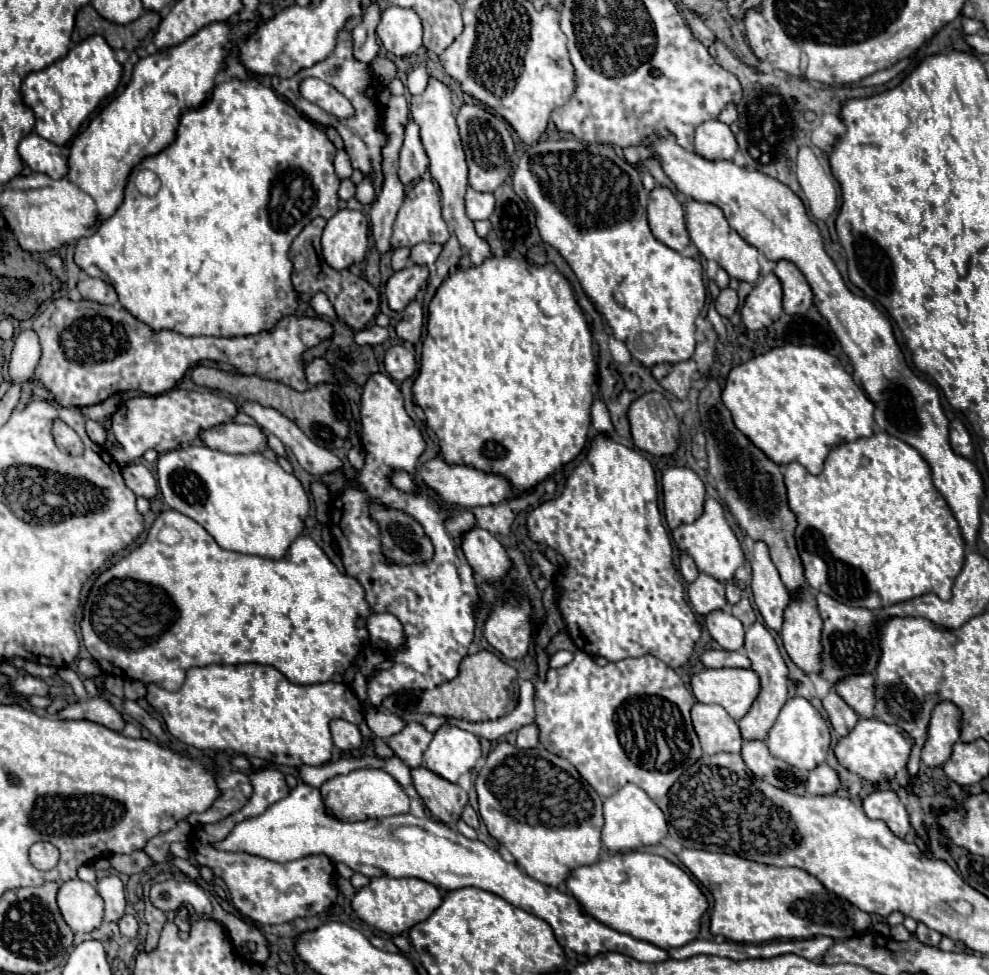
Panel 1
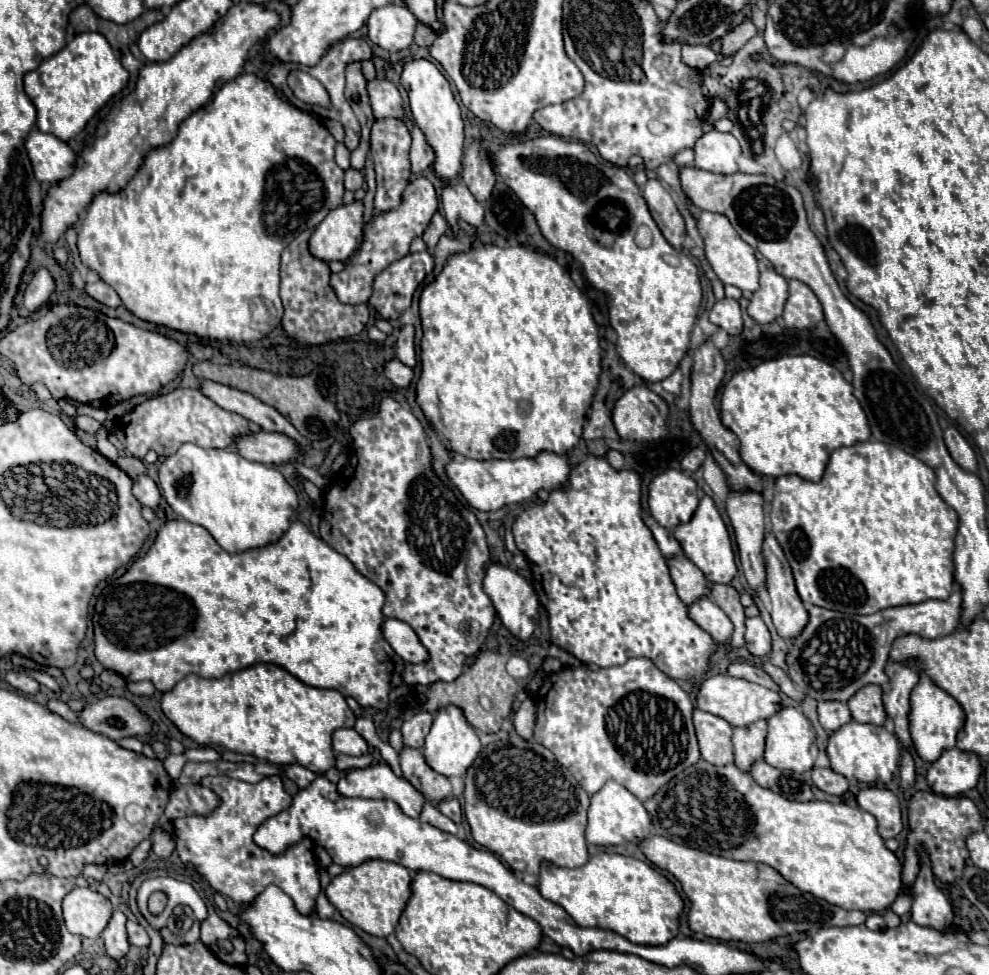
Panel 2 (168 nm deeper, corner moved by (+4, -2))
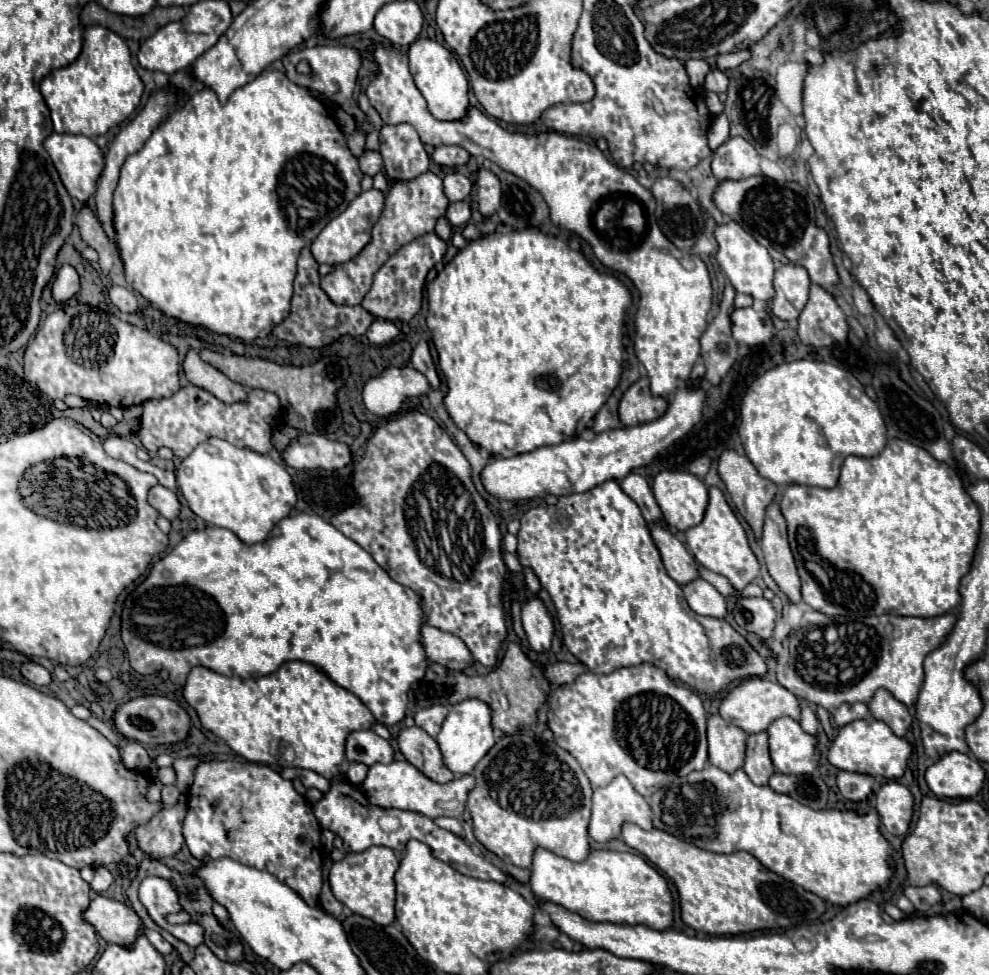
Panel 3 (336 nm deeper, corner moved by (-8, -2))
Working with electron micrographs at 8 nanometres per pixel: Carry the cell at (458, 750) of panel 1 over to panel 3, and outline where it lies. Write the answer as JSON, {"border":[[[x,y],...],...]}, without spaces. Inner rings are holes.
{"border":[[[464,700],[460,704],[454,704],[450,714],[446,716],[440,734],[436,736],[444,764],[454,774],[472,774],[474,766],[486,756],[486,752],[494,746],[494,730],[492,730],[492,710],[482,700]]]}

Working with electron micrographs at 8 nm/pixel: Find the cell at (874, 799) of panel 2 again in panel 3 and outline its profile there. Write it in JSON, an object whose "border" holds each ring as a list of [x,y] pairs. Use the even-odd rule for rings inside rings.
{"border":[[[886,782],[876,792],[876,810],[880,814],[880,822],[894,836],[904,836],[908,832],[912,808],[914,798],[900,782]]]}

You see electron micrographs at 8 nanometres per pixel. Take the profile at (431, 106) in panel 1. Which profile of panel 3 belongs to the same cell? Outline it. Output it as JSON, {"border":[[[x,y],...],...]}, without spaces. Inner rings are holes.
{"border":[[[416,38],[410,44],[410,72],[422,96],[428,102],[428,110],[438,120],[460,120],[468,108],[468,80],[450,50],[432,38]]]}

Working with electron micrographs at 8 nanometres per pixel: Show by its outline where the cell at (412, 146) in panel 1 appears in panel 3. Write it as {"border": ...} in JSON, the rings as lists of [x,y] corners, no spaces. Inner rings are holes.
{"border":[[[438,146],[434,150],[434,162],[442,166],[462,166],[470,160],[470,152],[460,148],[460,146]]]}

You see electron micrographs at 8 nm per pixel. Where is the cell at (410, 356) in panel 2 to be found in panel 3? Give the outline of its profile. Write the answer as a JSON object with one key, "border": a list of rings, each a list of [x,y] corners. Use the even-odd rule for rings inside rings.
{"border":[[[424,340],[418,342],[418,346],[414,348],[410,362],[412,362],[412,366],[414,366],[418,372],[422,372],[422,374],[428,378],[428,382],[430,382],[430,386],[432,386],[434,390],[440,390],[440,378],[438,378],[438,372],[436,372],[436,366],[434,366],[434,362],[432,362],[428,344],[426,344]]]}

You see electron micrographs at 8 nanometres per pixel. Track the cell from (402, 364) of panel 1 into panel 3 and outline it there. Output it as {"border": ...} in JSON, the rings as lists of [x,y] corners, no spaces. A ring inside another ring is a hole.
{"border":[[[390,366],[382,374],[366,382],[362,390],[362,401],[370,412],[378,416],[390,416],[400,410],[406,398],[424,396],[428,394],[428,390],[430,384],[426,376],[422,376],[412,366],[406,368]]]}

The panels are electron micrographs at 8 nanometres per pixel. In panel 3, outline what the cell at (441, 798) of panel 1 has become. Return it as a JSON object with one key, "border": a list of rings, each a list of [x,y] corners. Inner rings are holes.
{"border":[[[402,728],[398,732],[398,748],[406,756],[406,760],[414,764],[420,772],[424,772],[428,778],[442,784],[454,780],[454,774],[442,762],[438,742],[422,728]]]}

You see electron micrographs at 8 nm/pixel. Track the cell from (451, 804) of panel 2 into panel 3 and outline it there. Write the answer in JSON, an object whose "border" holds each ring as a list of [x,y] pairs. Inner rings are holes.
{"border":[[[394,760],[390,764],[374,764],[374,766],[370,766],[366,780],[362,782],[362,790],[374,806],[410,810],[410,812],[424,814],[432,820],[438,816],[460,818],[464,814],[466,796],[472,788],[474,788],[474,776],[472,774],[456,776],[454,780],[450,780],[446,784],[438,784],[438,782],[430,780],[428,776],[424,776],[416,766],[412,766],[406,760],[402,760],[402,762]]]}

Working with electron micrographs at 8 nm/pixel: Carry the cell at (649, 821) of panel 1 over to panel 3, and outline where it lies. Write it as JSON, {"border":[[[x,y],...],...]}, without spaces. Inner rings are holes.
{"border":[[[616,776],[608,786],[594,788],[588,836],[596,842],[608,842],[612,838],[618,838],[622,822],[632,822],[644,830],[652,830],[652,808],[648,806],[646,798],[634,790],[634,786],[630,784],[630,780],[626,776]]]}

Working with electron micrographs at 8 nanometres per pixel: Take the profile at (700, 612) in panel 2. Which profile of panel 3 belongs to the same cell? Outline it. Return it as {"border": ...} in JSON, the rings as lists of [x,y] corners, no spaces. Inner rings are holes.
{"border":[[[694,578],[692,582],[684,584],[682,590],[694,612],[698,612],[702,616],[714,616],[714,618],[726,616],[724,596],[710,582],[706,582],[702,578]]]}

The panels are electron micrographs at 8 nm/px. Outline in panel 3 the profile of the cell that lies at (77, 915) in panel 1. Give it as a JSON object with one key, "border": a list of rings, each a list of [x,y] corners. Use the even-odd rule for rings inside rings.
{"border":[[[100,894],[92,898],[84,920],[90,922],[106,942],[120,946],[132,946],[144,928],[132,906]]]}

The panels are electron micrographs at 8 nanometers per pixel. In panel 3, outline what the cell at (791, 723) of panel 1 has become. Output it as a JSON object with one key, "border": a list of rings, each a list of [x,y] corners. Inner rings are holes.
{"border":[[[778,718],[768,728],[768,748],[772,764],[784,774],[810,774],[820,756],[816,754],[816,738],[806,734],[792,718]]]}

